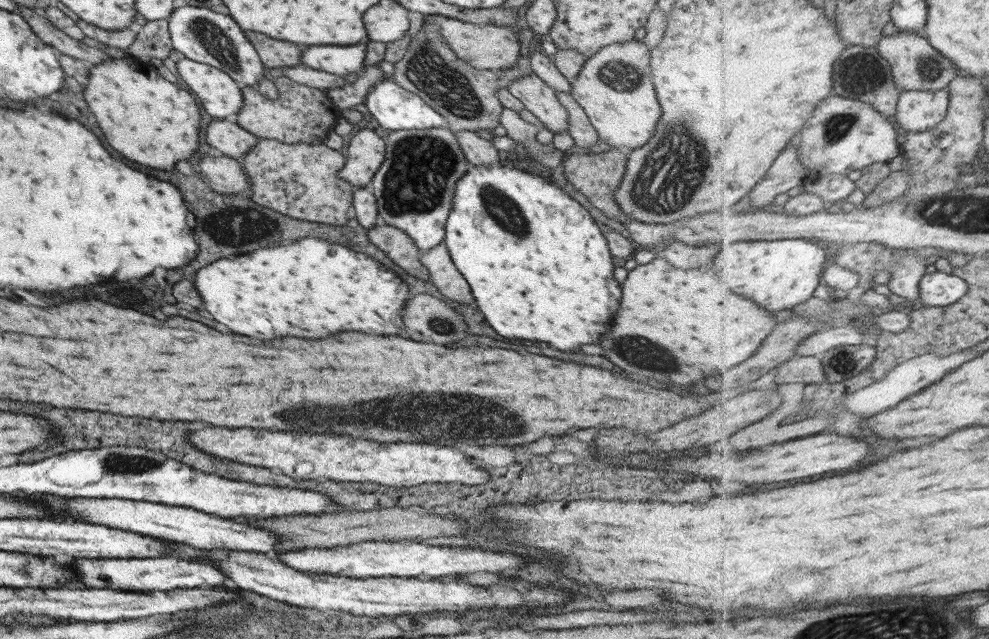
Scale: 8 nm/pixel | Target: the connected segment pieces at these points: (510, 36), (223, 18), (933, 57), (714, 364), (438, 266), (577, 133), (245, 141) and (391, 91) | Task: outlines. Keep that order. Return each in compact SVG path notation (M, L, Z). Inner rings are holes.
M425 15L424 19L425 22L438 24L440 37L456 53L456 56L479 71L489 73L492 70L516 68L521 65L518 63L520 40L513 28L502 27L502 24L500 26L490 23L475 24L442 15Z
M178 3L167 21L173 48L181 56L227 72L241 89L256 86L258 80L262 78L265 66L257 50L252 48L246 34L230 16L209 8Z
M902 33L885 37L878 45L881 55L891 64L897 86L908 90L944 90L958 78L959 68L956 63L940 52L931 41L918 33Z
M658 258L634 268L622 288L624 298L620 310L614 316L610 330L600 340L604 356L626 372L642 374L660 382L688 386L710 376L710 372L718 372L722 368L730 370L732 366L752 358L779 325L776 314L760 308L754 300L740 294L718 294L718 278L712 270L678 270Z
M444 242L422 253L422 264L430 271L434 286L448 298L460 304L472 304L474 296L468 282L452 262L448 247Z
M557 92L558 101L568 113L569 134L574 138L575 145L589 147L599 139L598 133L587 116L587 112L576 103L573 96L567 92Z
M216 119L208 125L206 142L222 151L222 154L240 160L255 148L259 138L244 130L238 123Z
M390 77L373 85L366 98L368 110L382 128L388 130L426 130L440 128L445 124L445 118L436 109L428 106L416 93L402 88Z

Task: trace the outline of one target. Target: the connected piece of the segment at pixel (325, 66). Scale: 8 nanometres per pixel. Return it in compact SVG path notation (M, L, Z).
M366 42L356 46L310 46L304 50L301 62L314 70L345 77L365 69L366 53Z

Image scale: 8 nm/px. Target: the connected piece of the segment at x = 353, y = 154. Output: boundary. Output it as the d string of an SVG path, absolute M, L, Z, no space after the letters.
M361 129L350 140L350 144L348 144L348 160L344 163L344 168L337 172L337 175L346 182L349 182L355 189L370 186L372 177L385 159L385 152L386 143L379 134L372 132L370 129Z

